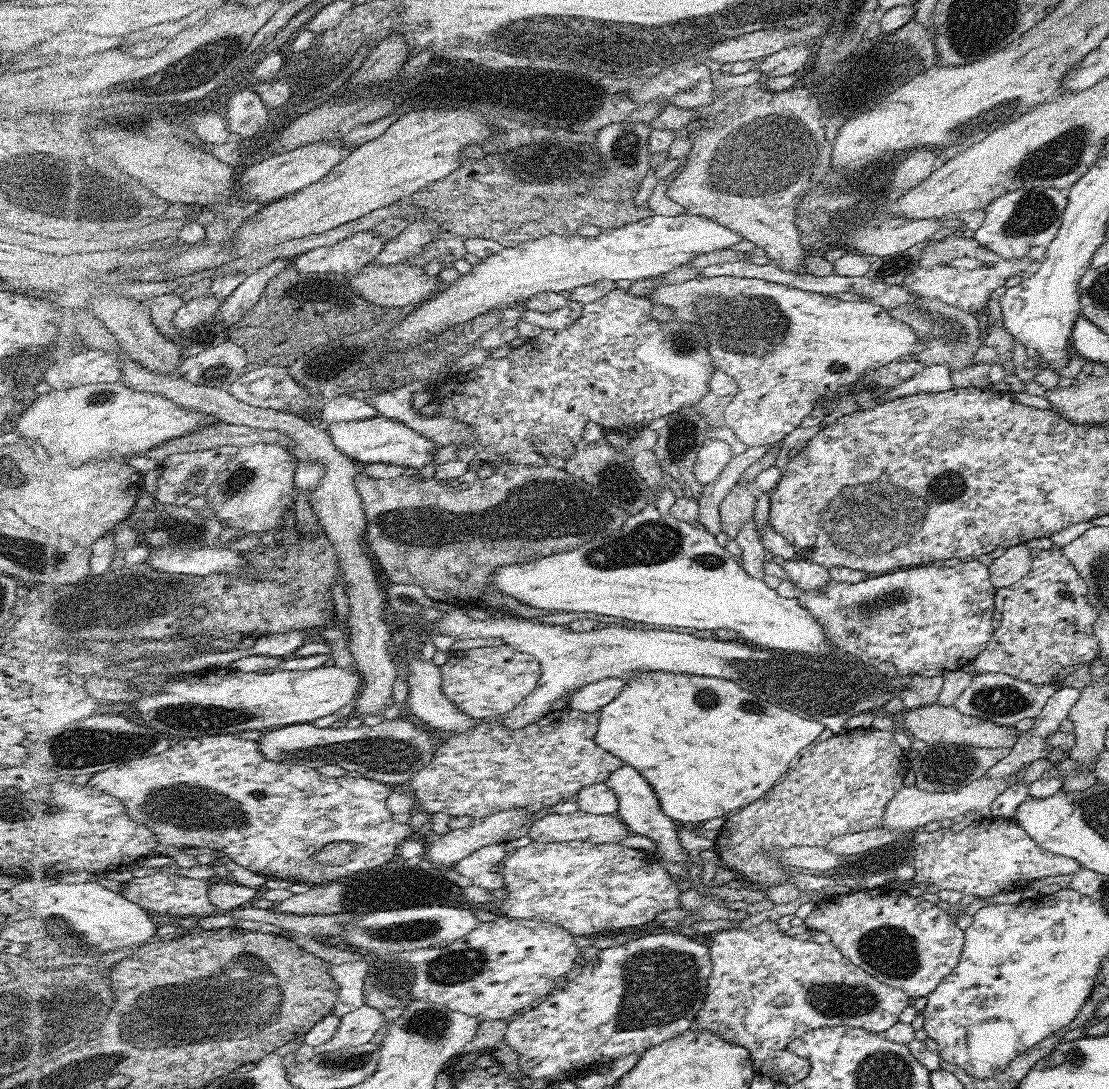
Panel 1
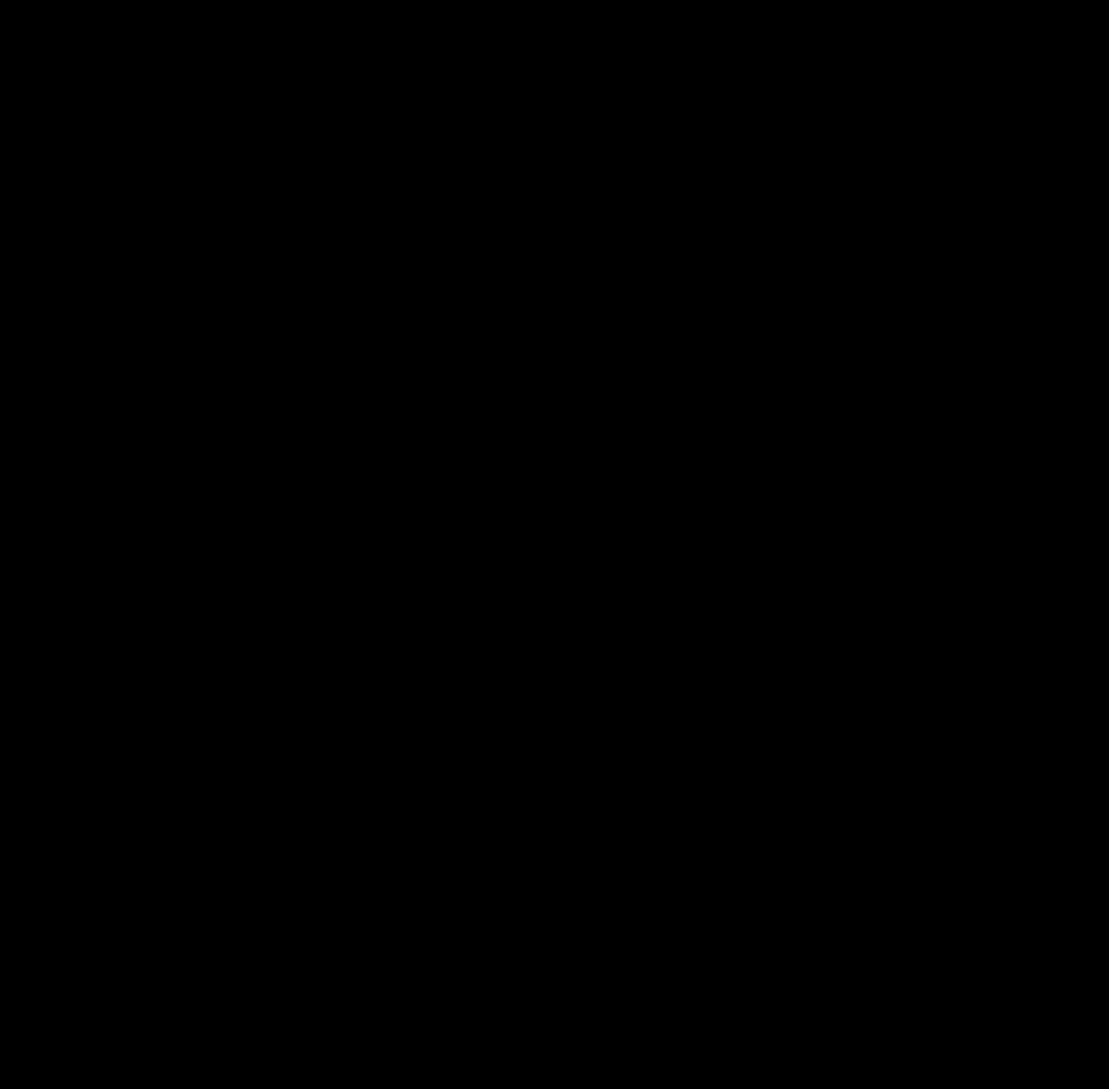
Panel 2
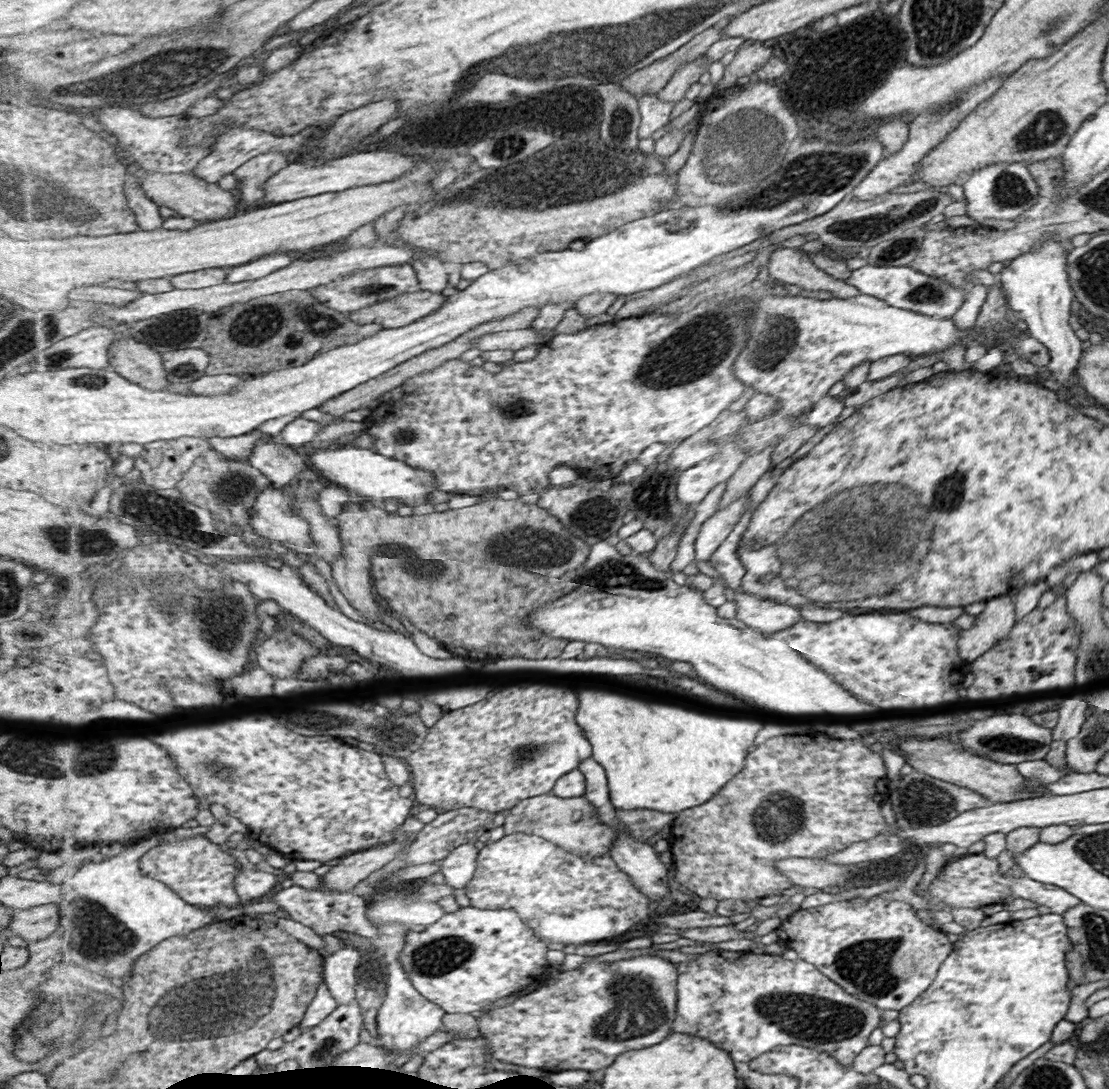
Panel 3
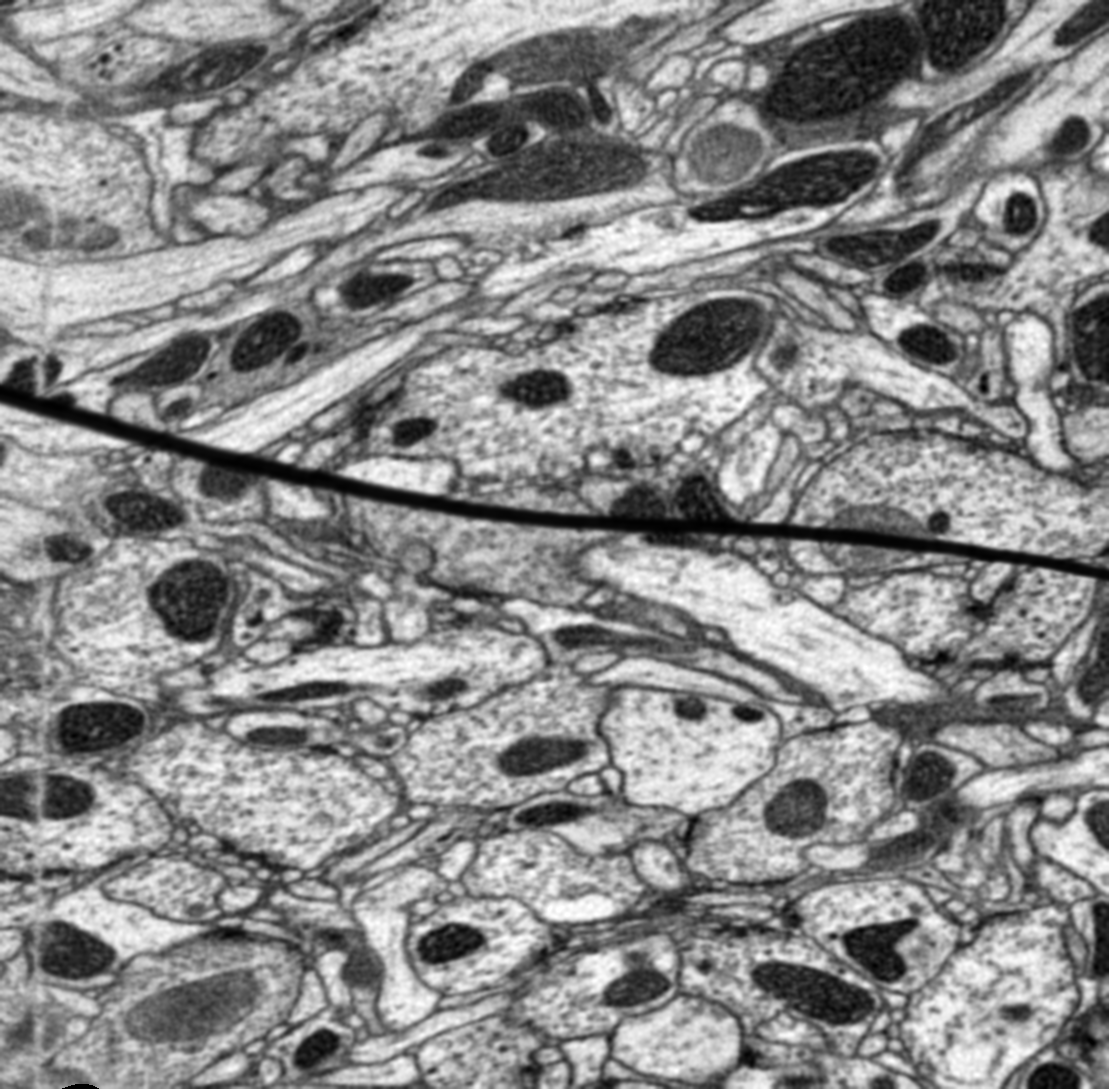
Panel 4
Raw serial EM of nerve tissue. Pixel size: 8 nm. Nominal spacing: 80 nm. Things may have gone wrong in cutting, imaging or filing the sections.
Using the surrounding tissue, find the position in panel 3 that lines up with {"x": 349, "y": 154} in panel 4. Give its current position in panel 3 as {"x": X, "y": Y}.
{"x": 324, "y": 158}

